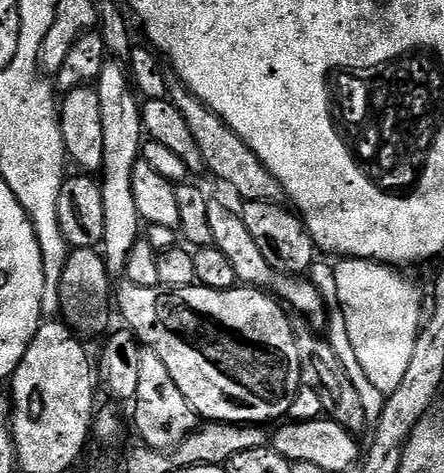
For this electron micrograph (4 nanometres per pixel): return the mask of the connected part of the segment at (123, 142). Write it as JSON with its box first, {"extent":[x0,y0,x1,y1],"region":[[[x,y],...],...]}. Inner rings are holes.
{"extent":[95,61,143,277],"region":[[[106,61],[103,73],[99,73],[95,84],[99,93],[99,110],[103,120],[103,165],[99,172],[99,182],[103,193],[103,241],[99,248],[100,255],[105,260],[110,276],[121,277],[125,274],[125,266],[131,257],[131,249],[135,249],[137,240],[143,235],[143,220],[139,209],[135,206],[135,193],[131,190],[131,177],[135,177],[135,165],[141,159],[143,128],[141,125],[142,104],[138,92],[133,86],[132,78],[126,64],[121,61]]]}

